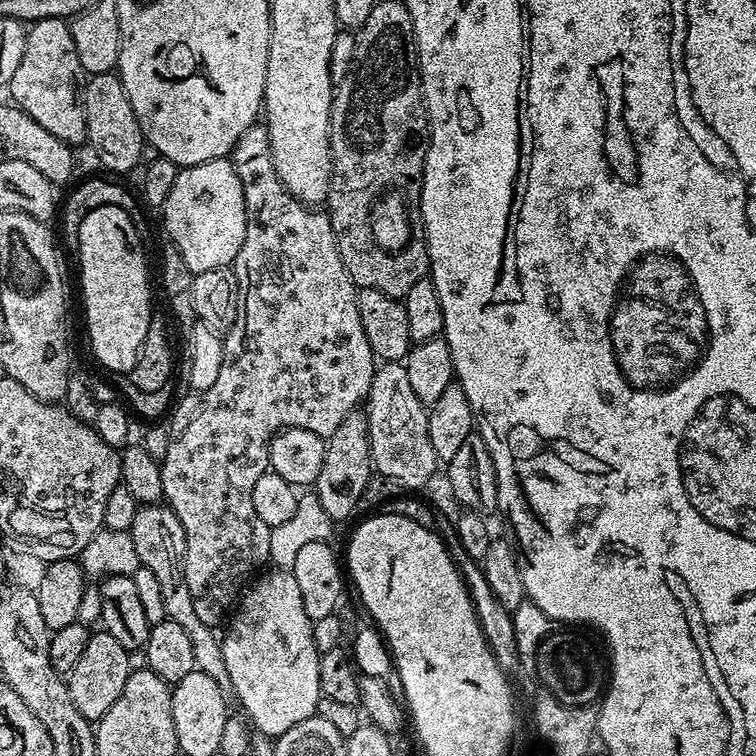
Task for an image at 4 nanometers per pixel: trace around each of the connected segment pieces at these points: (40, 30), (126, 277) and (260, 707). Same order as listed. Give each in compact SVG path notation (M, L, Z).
M46 18L37 20L26 31L26 51L22 63L14 70L14 78L6 86L11 103L22 109L38 126L50 130L54 138L73 146L83 145L86 134L86 110L84 109L84 85L86 73L78 62L78 50L74 50L72 25L68 20Z
M98 206L82 218L75 247L80 248L80 288L84 291L84 320L88 323L88 344L96 360L112 372L128 374L139 357L147 328L154 313L152 292L148 289L148 264L140 253L138 225L130 222L126 210L118 206Z
M291 570L271 571L265 571L239 597L223 629L220 649L222 658L226 658L232 692L244 707L243 715L259 735L275 738L286 734L290 726L298 726L298 722L316 715L322 695L322 653L314 646L313 620L306 614L306 606L302 606L294 574Z

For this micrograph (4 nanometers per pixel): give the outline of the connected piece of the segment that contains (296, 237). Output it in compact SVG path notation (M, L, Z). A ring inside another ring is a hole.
M267 127L248 128L246 134L242 134L242 138L238 138L238 142L232 147L230 159L242 182L242 194L246 198L246 238L242 238L242 250L238 250L234 265L240 291L238 318L234 322L234 326L230 326L228 331L223 333L222 370L218 373L214 386L210 386L210 390L199 393L197 400L200 401L193 406L192 413L189 414L188 421L184 424L184 429L172 436L170 446L166 450L166 458L160 461L163 499L168 507L174 510L174 514L178 514L178 522L182 522L182 530L186 534L186 550L184 551L186 586L190 586L190 598L194 602L194 610L198 614L198 619L206 622L206 626L213 629L225 623L226 617L233 611L234 605L241 593L245 591L246 585L269 563L272 530L266 526L266 522L262 522L262 518L258 518L258 514L254 510L252 495L254 494L254 482L258 482L258 478L262 478L262 474L269 471L268 447L272 445L272 439L286 428L310 430L325 438L334 434L334 430L338 430L338 426L342 426L346 417L357 411L359 404L356 403L359 400L360 403L367 401L368 391L378 367L370 350L370 342L366 342L366 334L362 330L362 318L358 314L358 302L356 301L358 289L340 257L340 251L336 245L336 235L332 229L332 217L328 215L327 211L317 210L315 207L302 203L301 200L290 194L290 190L286 190L272 161Z

